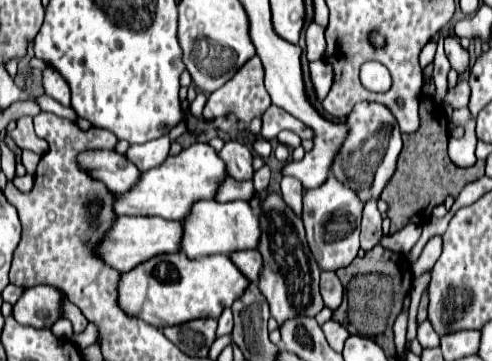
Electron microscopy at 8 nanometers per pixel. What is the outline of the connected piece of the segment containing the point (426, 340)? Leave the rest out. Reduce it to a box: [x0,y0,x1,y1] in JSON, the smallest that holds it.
[417,319,439,345]

